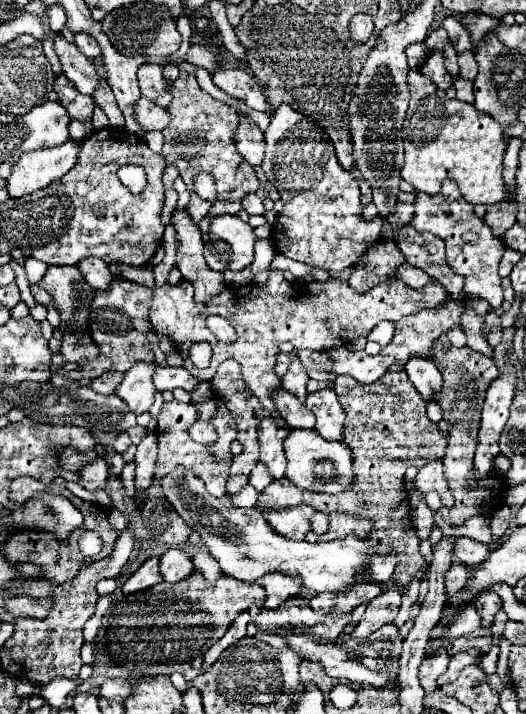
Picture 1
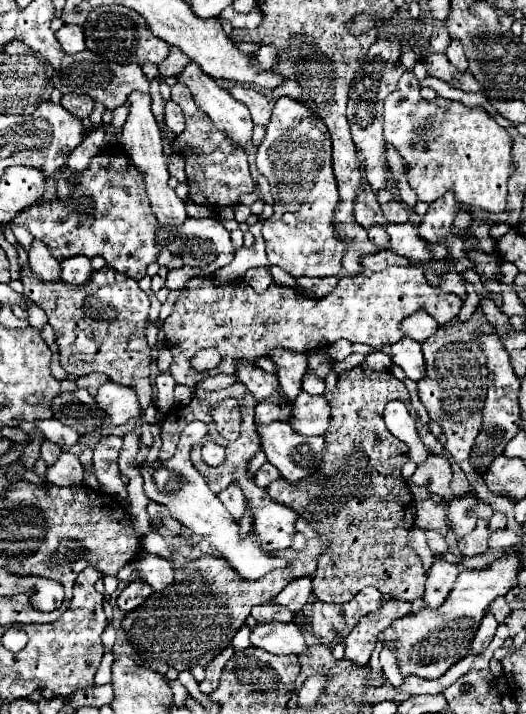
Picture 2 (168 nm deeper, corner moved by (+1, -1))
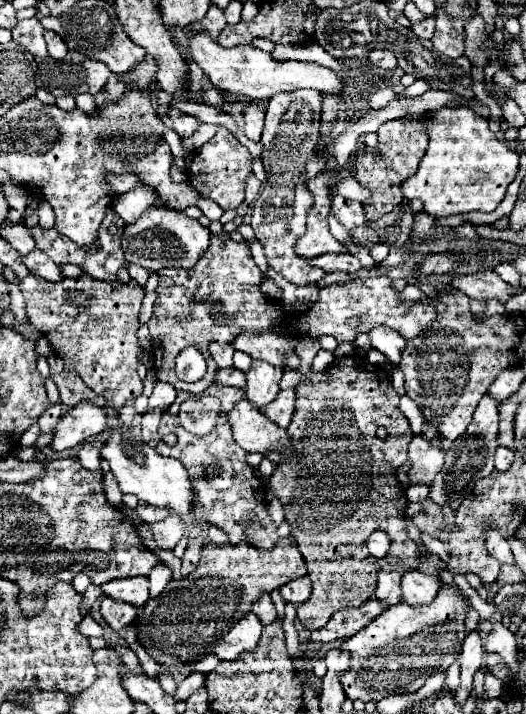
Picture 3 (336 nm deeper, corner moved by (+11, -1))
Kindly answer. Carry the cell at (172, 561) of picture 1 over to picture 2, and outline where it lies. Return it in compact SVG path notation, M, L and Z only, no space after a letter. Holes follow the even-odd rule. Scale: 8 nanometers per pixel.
M146 553L136 563L136 569L138 569L138 577L148 581L154 591L162 591L166 585L170 585L174 581L174 573L176 573L176 569L172 567L172 563L168 559L150 555L150 553Z

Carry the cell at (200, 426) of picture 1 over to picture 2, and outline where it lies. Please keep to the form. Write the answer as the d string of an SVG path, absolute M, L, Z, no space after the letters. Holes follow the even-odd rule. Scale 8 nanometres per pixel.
M194 421L194 423L186 425L186 429L180 435L180 443L178 443L174 457L168 461L156 461L154 475L152 475L152 471L142 471L144 491L146 491L148 499L166 505L168 511L172 513L172 517L178 519L186 529L190 529L196 535L206 537L210 541L210 545L216 547L216 551L220 551L220 557L226 559L230 563L230 567L244 579L254 581L274 569L290 565L290 561L286 561L284 557L276 557L276 555L268 553L266 549L262 549L262 545L258 545L258 541L256 541L254 531L250 531L246 537L242 537L240 523L230 517L226 507L220 503L220 499L206 485L204 477L196 471L196 467L190 461L190 453L192 453L194 443L202 443L204 437L208 437L206 423Z

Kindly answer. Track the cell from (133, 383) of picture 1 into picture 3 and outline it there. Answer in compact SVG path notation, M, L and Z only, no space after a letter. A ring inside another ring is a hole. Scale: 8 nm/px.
M82 401L60 419L48 447L54 453L60 453L64 449L80 445L82 441L98 435L104 429L108 429L108 415L102 411L102 407Z

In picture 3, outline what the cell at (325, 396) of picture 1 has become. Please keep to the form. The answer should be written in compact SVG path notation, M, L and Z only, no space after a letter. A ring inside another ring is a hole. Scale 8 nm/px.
M286 389L286 391L280 391L276 401L272 401L272 405L264 405L260 407L260 411L274 423L278 423L280 427L288 427L290 425L290 419L292 419L292 413L294 413L294 399L296 399L296 393L294 389Z

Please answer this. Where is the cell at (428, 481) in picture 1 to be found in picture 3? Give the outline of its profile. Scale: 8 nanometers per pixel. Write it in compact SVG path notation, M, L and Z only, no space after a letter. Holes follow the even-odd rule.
M416 435L410 441L408 457L412 461L412 469L410 469L410 481L412 483L426 483L426 485L430 485L434 475L444 465L444 449L430 445L428 439L422 437L422 435Z

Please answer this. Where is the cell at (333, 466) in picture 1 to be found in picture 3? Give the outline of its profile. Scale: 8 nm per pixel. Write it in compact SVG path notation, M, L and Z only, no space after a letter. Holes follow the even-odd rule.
M240 399L228 411L228 423L232 427L234 441L244 451L262 453L274 463L280 463L290 455L292 439L280 425L268 421L268 417L264 417L248 399Z

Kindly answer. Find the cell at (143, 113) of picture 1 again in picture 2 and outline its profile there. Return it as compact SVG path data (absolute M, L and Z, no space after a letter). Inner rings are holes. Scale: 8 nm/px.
M174 101L164 103L164 119L166 119L166 127L172 133L184 131L184 115L182 115L182 111L178 109L178 105Z

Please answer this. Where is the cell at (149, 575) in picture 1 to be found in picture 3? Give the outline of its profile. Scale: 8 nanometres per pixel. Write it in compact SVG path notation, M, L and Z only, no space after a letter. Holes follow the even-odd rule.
M104 597L100 603L100 615L104 617L104 621L114 629L120 631L122 627L130 625L136 619L138 609L134 605L122 603L122 601L114 601L110 597Z

